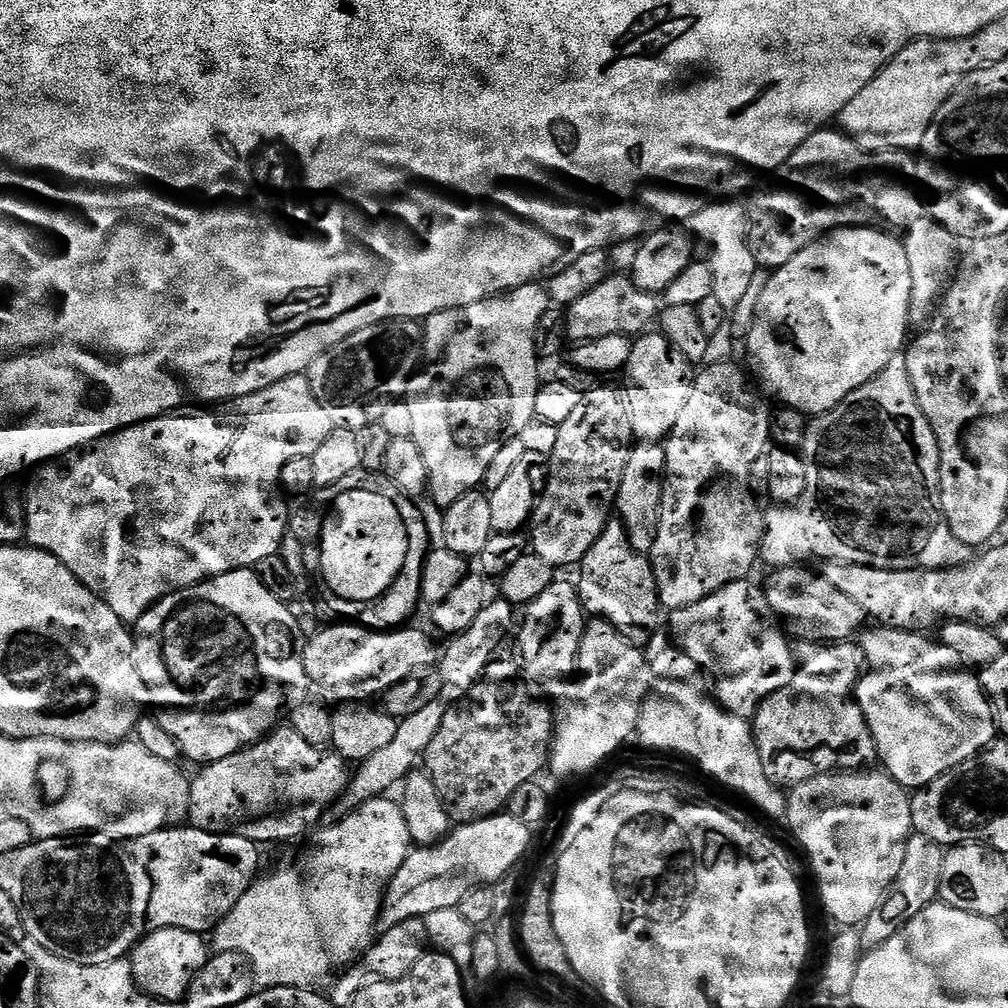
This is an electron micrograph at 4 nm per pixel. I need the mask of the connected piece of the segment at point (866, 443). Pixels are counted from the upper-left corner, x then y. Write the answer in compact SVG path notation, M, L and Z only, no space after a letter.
M903 355L895 356L866 386L858 386L854 394L850 394L834 410L823 412L815 417L808 425L808 433L804 439L802 455L806 462L806 494L794 505L785 507L783 511L779 507L772 506L767 509L764 517L764 541L760 544L759 559L769 564L769 569L787 568L797 562L808 562L813 556L819 562L830 560L843 560L845 564L861 564L871 568L885 568L886 570L914 570L915 568L956 568L960 564L967 564L970 559L968 545L958 542L954 538L954 530L950 530L948 520L940 509L940 451L938 450L938 438L934 438L934 430L922 414L922 406L918 406L918 398L914 394L914 386L910 382L910 370L906 366Z

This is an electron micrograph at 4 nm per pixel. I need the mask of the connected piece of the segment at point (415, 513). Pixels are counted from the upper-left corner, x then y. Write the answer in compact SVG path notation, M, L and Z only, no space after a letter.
M363 468L354 470L354 474L346 474L346 478L342 478L339 482L334 482L334 486L326 486L325 488L316 488L307 499L308 505L291 513L290 516L290 532L299 540L307 541L309 539L308 532L315 533L321 527L322 521L325 519L326 513L335 505L339 496L346 494L352 488L361 488L362 490L375 490L385 493L394 502L394 506L398 510L398 514L402 518L402 522L406 526L406 538L408 539L408 549L406 550L406 558L410 562L410 572L412 568L412 576L419 578L424 569L424 563L428 557L430 549L433 547L434 541L428 533L428 520L424 517L424 512L419 508L417 501L413 497L407 496L402 490L398 490L392 486L391 480L387 476L378 472L366 472Z

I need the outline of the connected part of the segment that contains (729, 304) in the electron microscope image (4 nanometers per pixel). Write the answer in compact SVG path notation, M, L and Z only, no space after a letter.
M709 202L698 209L691 218L686 221L686 227L697 241L708 244L712 251L710 263L714 270L714 296L722 306L726 306L729 314L736 312L736 307L748 296L752 288L752 279L758 273L758 265L754 254L750 254L748 245L748 225L746 212L743 207L735 208L732 204L720 204L724 202Z

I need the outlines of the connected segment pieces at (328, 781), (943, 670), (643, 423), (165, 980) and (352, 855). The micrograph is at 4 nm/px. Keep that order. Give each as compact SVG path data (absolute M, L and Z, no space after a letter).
M280 726L268 733L262 740L257 740L255 744L249 744L247 748L243 748L241 752L230 754L230 758L222 758L213 764L203 765L199 769L200 772L190 780L190 806L188 807L187 823L193 828L202 830L203 832L213 832L219 836L241 836L242 838L250 838L254 843L261 846L267 844L280 844L283 840L296 840L299 836L304 836L317 823L321 823L324 809L332 807L339 800L344 787L350 779L350 768L345 760L336 753L335 750L321 750L310 746L310 742L305 742L291 726Z
M883 626L873 629L873 632L865 631L858 640L860 649L864 651L866 671L855 685L854 699L870 726L870 734L876 743L876 756L884 763L883 771L903 788L919 790L946 770L978 755L997 739L996 717L992 715L992 705L980 679L975 672L961 665L954 650L935 639L927 640L929 637L919 632Z
M652 330L633 339L626 369L626 387L630 394L630 415L637 441L667 441L694 391L696 373L693 364L659 331Z
M163 928L136 943L130 953L130 963L140 991L154 1000L180 1002L186 990L190 990L190 982L194 982L194 974L206 966L209 955L209 941L201 933L185 928Z
M381 798L366 802L360 808L355 808L349 812L342 820L337 820L335 824L325 827L325 832L316 840L316 845L304 856L304 861L300 864L300 869L295 872L292 868L284 868L281 872L272 872L269 876L261 875L256 883L251 884L242 894L242 898L230 910L230 914L223 922L217 924L210 936L210 944L216 952L237 952L247 958L252 963L252 969L256 975L257 985L261 989L266 988L308 988L316 986L319 980L324 980L335 968L344 970L349 967L373 943L377 935L376 919L380 917L380 903L384 900L384 889L393 874L406 862L409 852L414 845L410 838L410 826L406 826L406 818L402 814L399 803L392 798Z

